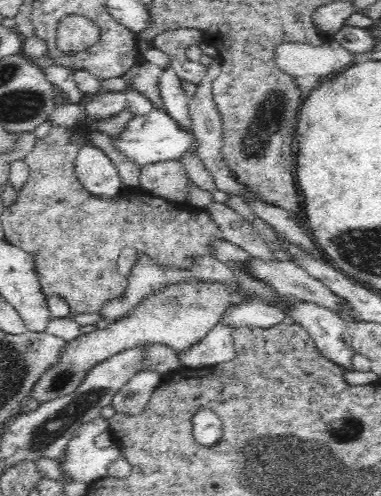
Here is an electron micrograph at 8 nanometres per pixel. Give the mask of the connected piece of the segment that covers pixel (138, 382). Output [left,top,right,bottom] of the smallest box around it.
[111,370,163,415]

